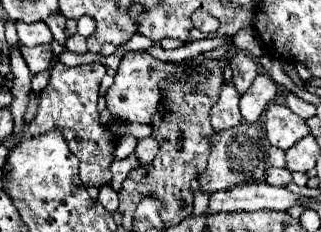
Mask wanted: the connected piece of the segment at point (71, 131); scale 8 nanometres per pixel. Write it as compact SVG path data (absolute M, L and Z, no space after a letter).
M56 62L50 70L48 86L42 90L40 96L40 108L36 118L28 124L30 136L44 134L52 128L62 130L70 150L80 158L80 180L84 186L104 186L110 184L110 162L112 152L116 146L116 136L112 136L104 126L100 124L100 114L96 112L98 102L98 90L100 82L106 75L106 68L102 64L82 64L76 68L64 66L62 62Z

